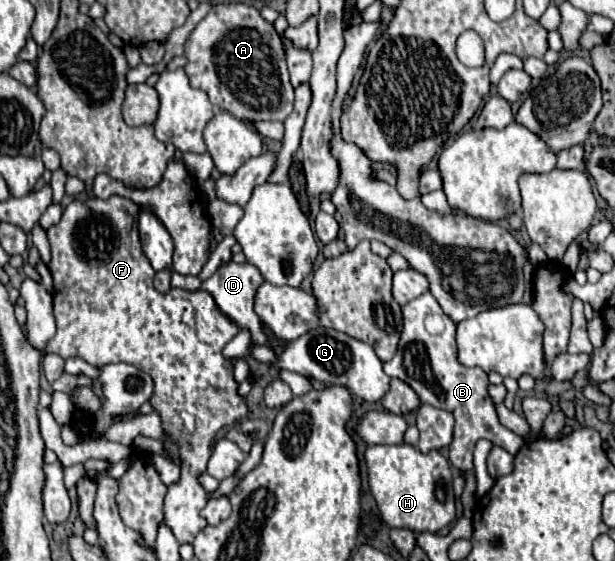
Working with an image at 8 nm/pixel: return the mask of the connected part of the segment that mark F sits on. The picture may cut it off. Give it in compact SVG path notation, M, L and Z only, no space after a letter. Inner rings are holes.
M112 196L108 200L74 200L70 206L66 206L62 220L48 230L48 240L52 246L52 262L48 264L48 268L54 278L56 334L48 342L46 352L58 354L64 360L70 356L78 356L92 366L116 364L122 360L126 364L138 366L152 376L156 388L150 404L160 414L164 434L176 440L180 446L182 472L180 480L174 486L168 486L164 500L164 518L180 544L194 542L196 534L206 526L200 510L206 506L208 498L206 490L198 482L198 476L206 470L212 440L220 428L234 424L248 414L246 400L238 394L238 382L234 380L232 366L228 358L222 356L222 348L238 334L238 328L224 318L214 298L204 290L188 292L170 288L170 292L162 294L154 288L154 268L144 256L138 238L138 206L128 198ZM182 412L194 416L192 434L188 434L186 424L180 420Z

